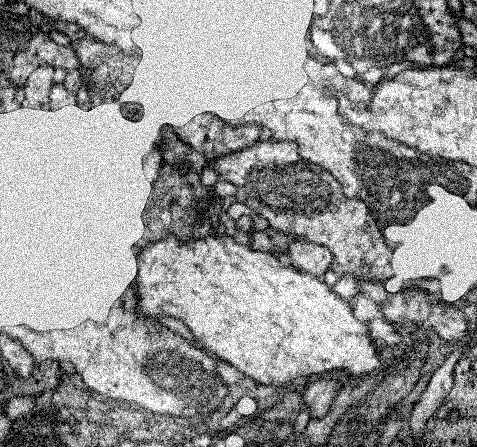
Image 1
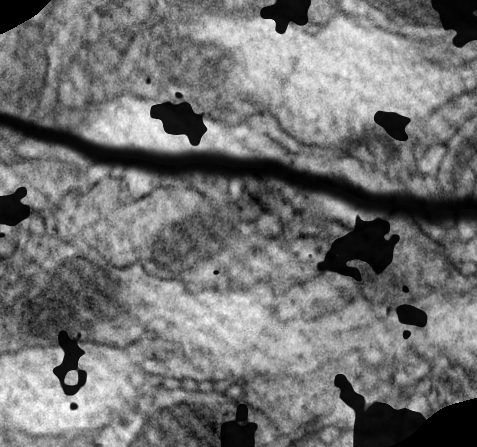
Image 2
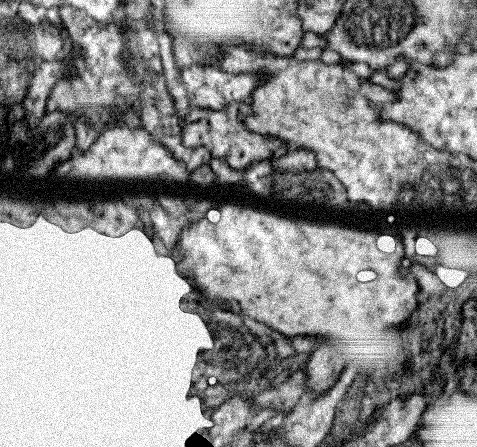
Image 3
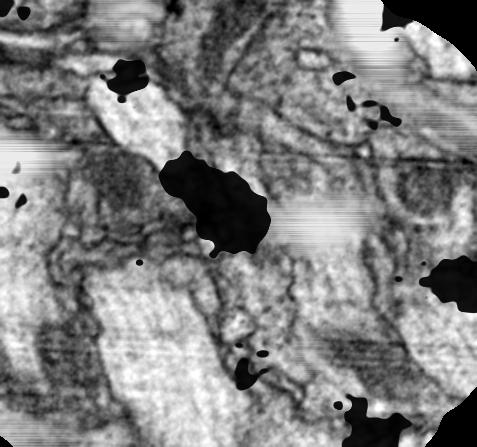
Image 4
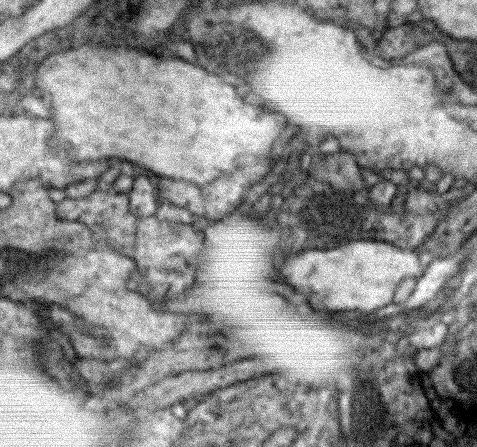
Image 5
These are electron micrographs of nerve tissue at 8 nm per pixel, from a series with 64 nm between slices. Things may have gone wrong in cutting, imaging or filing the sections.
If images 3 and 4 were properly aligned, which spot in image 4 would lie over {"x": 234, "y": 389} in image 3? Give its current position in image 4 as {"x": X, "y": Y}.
{"x": 37, "y": 391}

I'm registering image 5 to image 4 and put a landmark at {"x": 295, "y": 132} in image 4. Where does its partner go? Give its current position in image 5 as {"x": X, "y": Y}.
{"x": 242, "y": 375}

